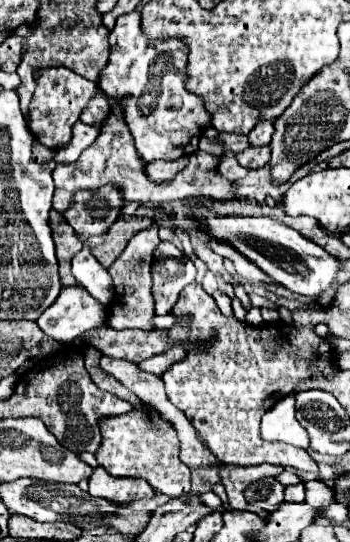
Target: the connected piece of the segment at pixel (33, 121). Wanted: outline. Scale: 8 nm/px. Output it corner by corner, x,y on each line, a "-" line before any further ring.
43,68
41,78
37,80
37,88
33,92
31,104
29,104
29,116
27,124
31,134
51,150
61,150
69,146
69,140
73,138
73,126
79,120
81,112
87,108
87,104
97,96
99,86
91,80
85,80
83,76
71,72
69,68

